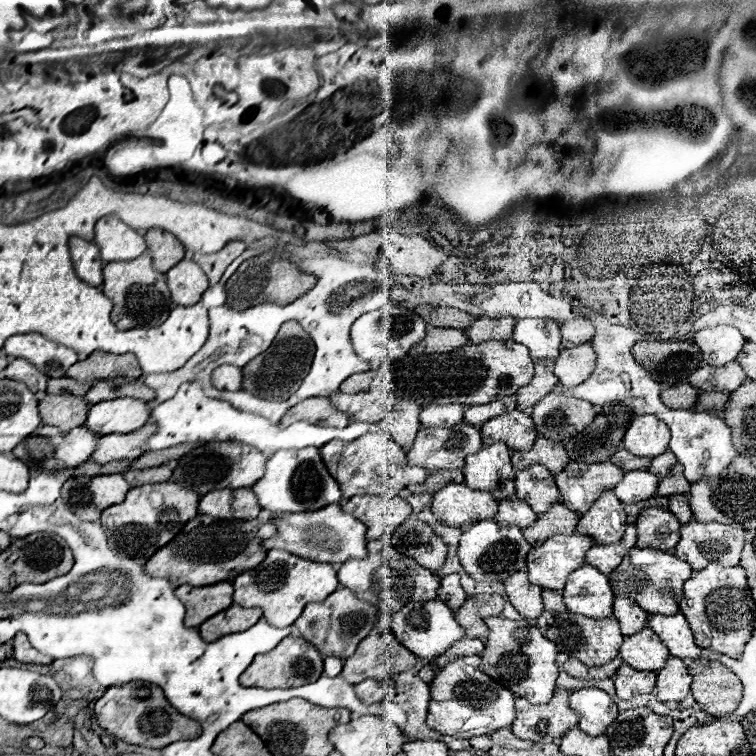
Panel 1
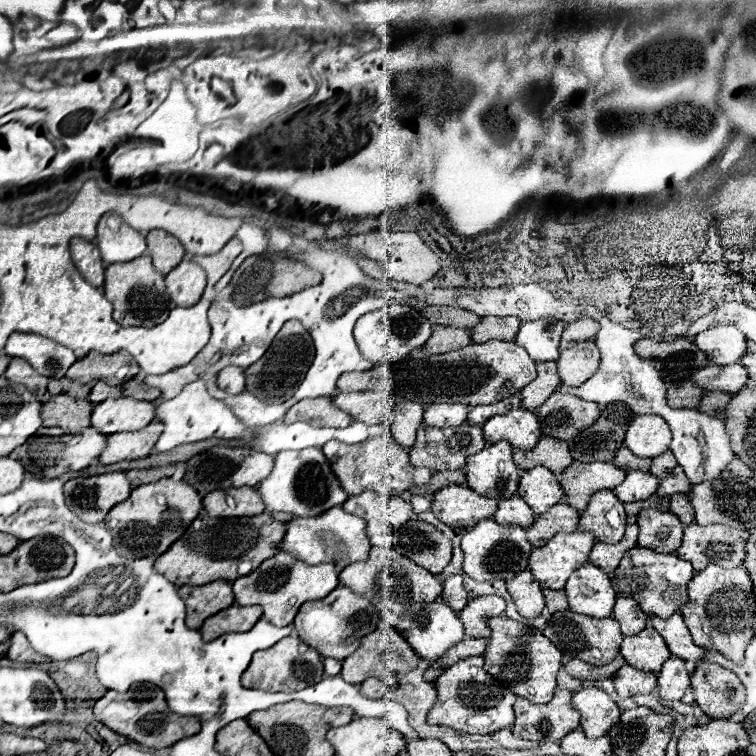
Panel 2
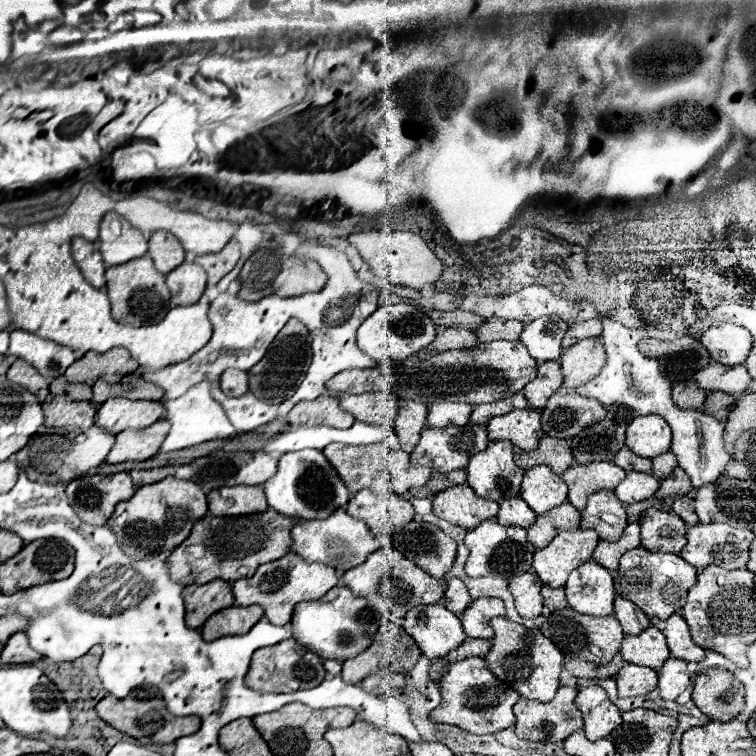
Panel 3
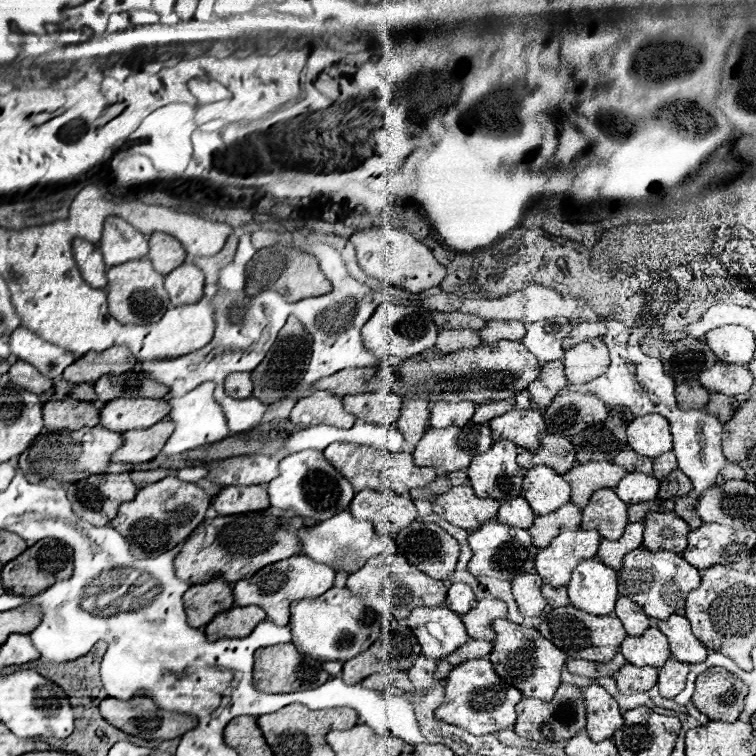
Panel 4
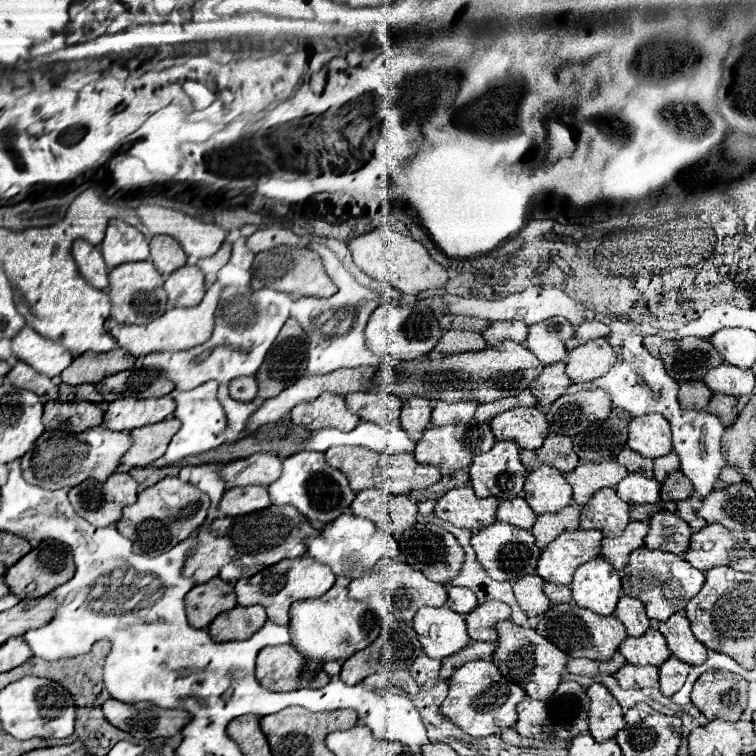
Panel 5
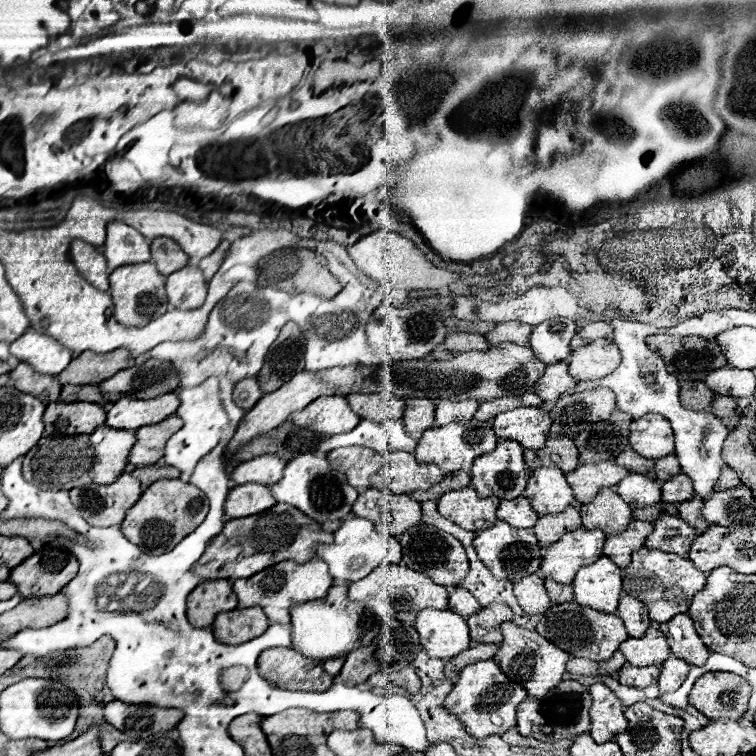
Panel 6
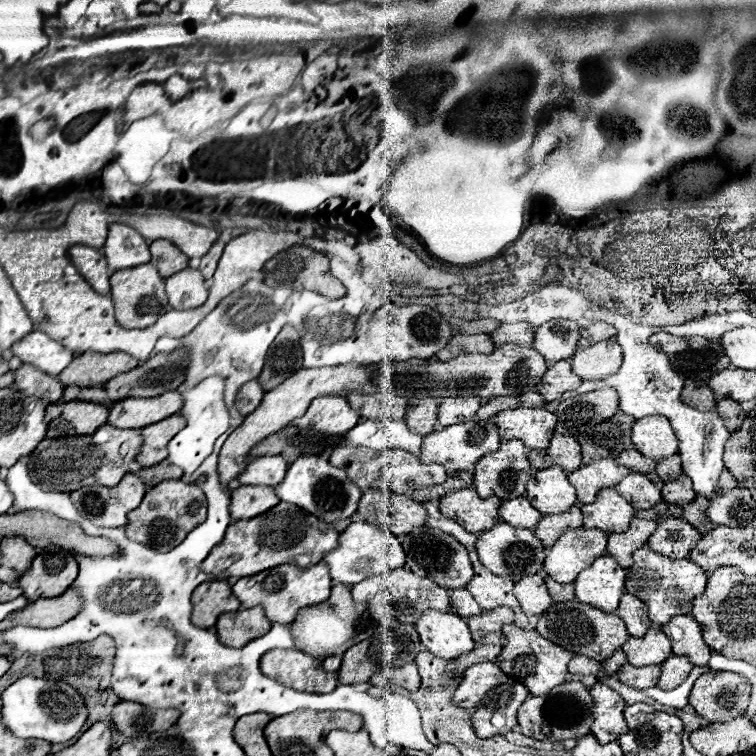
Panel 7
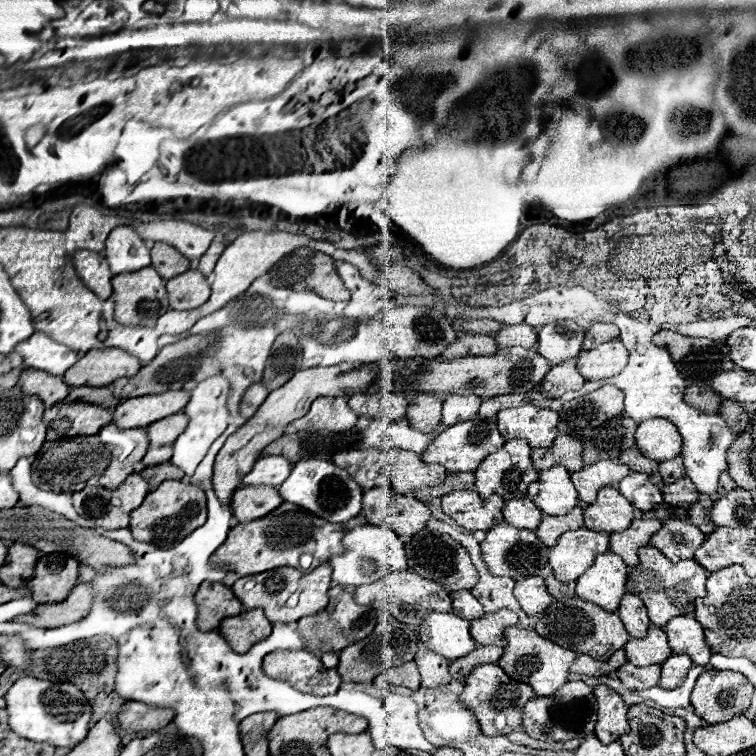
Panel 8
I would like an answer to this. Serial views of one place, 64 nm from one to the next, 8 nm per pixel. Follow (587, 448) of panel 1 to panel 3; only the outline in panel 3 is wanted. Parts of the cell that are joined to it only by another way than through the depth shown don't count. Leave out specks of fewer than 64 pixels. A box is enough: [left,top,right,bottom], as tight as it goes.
[570,404,636,462]

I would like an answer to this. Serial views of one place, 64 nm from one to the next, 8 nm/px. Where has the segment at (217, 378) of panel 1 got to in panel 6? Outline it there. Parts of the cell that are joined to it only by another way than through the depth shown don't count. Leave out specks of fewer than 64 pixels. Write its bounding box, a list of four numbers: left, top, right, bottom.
[234,378,262,410]

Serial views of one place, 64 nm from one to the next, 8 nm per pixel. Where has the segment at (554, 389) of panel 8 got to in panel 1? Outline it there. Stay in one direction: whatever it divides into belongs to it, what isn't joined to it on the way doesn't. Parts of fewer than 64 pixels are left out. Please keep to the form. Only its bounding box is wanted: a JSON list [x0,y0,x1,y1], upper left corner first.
[518,360,558,410]

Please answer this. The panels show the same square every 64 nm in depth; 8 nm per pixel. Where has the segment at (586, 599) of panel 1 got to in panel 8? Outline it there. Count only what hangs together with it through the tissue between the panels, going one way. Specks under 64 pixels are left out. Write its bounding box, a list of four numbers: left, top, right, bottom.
[576,552,628,612]

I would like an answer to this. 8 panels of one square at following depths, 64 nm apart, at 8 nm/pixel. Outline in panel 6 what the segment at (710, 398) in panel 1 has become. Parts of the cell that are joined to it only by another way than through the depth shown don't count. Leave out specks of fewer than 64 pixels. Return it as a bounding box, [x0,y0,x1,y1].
[710,396,740,428]

